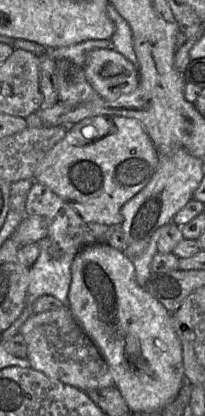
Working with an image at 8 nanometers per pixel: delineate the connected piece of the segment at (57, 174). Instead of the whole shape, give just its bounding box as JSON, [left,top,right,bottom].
[33,115,159,226]

